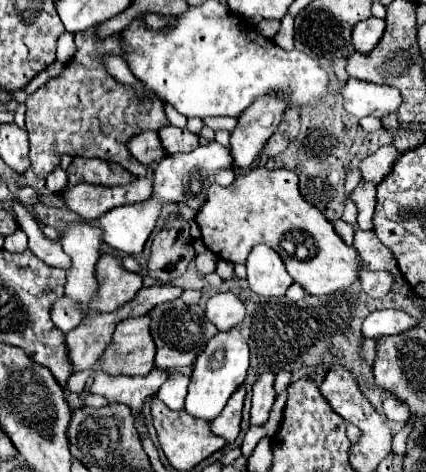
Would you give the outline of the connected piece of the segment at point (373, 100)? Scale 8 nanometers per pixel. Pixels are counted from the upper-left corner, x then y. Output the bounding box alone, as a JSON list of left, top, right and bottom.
[341,78,403,118]

